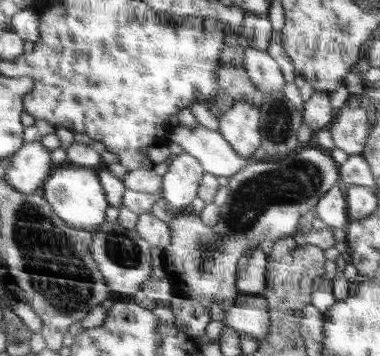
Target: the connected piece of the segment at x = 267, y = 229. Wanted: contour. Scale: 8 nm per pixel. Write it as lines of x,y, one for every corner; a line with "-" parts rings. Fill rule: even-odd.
304,145
301,149
301,152
295,152
295,154
290,154
285,158
285,160
279,160
279,162
261,162
260,160
255,160
249,162
246,168
240,170
237,174
234,174
231,177
228,177
229,180
229,196
225,203
220,206
220,217
217,221
217,224
213,226
205,226
202,222
200,215
196,214
194,210
192,210
192,214
181,214
173,217
169,222
170,228
170,237
171,242
163,248
164,256
163,256
163,270
165,270
166,280
170,283
170,285
176,290
176,294
180,297
185,298
187,300
193,300
193,302
199,302
199,304
203,304
203,306
207,308
211,308
211,305
217,305
221,307
221,309
225,312
229,308
235,305
235,299
237,299
237,286
235,282
237,282
237,266
239,265
239,260
251,253
252,250
261,247
268,247
268,245
281,237
285,237
286,235
293,235
299,225
301,223
301,219
303,219
307,214
313,212
318,200
338,181
340,181
339,165
335,161
333,161
329,152
326,152
324,148
314,148
310,146

